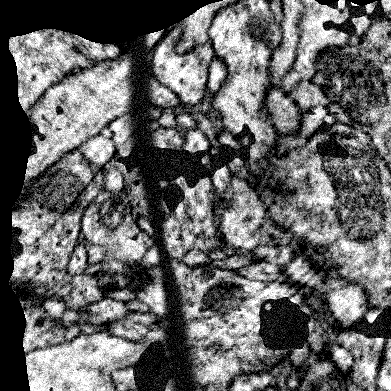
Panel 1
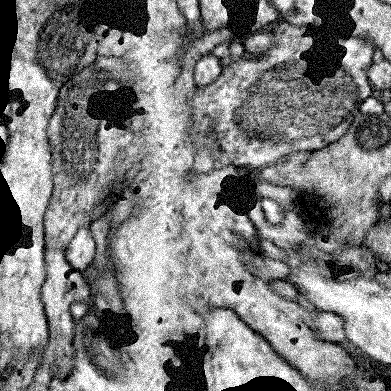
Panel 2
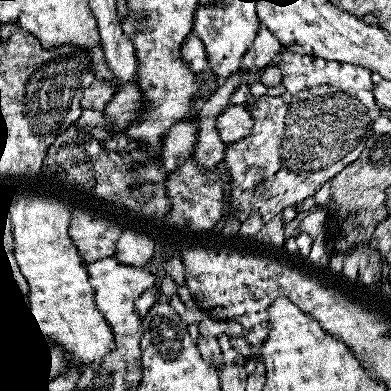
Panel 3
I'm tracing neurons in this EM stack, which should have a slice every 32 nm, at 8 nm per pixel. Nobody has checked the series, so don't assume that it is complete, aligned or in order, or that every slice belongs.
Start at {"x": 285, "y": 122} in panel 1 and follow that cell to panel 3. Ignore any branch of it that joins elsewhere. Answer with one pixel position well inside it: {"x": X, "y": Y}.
{"x": 126, "y": 106}

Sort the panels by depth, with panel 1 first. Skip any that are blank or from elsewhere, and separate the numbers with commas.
1, 3, 2

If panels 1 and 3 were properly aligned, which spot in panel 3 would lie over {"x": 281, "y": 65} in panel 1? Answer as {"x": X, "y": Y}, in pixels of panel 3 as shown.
{"x": 121, "y": 60}

